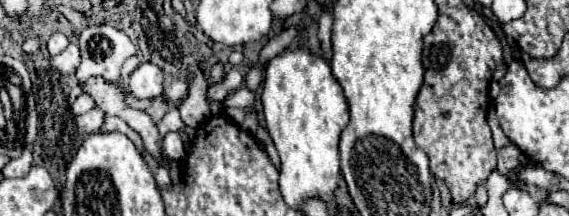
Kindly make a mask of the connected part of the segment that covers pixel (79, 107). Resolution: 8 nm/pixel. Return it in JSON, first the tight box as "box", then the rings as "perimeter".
{"box":[73,94,95,116],"perimeter":[[[83,94],[83,96],[79,96],[75,102],[73,102],[73,114],[75,116],[79,116],[79,114],[83,114],[83,112],[87,112],[87,110],[91,110],[95,106],[95,102],[87,96],[87,94]]]}

